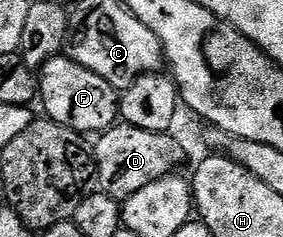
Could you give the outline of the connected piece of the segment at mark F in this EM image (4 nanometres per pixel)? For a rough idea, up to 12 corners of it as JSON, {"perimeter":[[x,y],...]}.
{"perimeter":[[68,55],[44,62],[49,120],[101,135],[119,120],[119,90]]}

